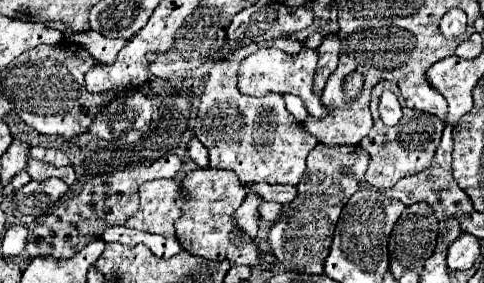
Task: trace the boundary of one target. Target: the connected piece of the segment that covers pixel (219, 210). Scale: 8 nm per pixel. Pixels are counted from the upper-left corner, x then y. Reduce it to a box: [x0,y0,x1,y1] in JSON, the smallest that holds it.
[174,168,258,264]

